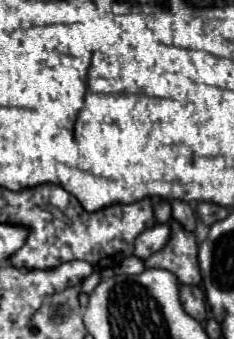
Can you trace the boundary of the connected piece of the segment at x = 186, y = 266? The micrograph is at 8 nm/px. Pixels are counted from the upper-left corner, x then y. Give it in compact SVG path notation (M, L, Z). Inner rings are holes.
M175 219L169 221L171 237L159 253L153 253L145 259L145 267L159 267L167 269L177 275L179 283L183 285L199 285L201 273L197 265L197 243L195 235L183 229Z

